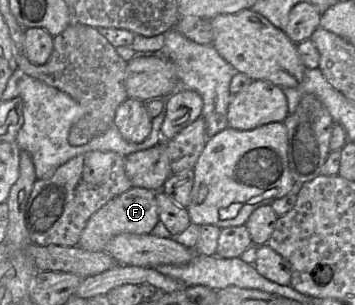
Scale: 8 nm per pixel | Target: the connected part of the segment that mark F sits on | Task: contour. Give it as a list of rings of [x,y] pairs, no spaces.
[[[132,187],[108,201],[88,220],[78,246],[87,251],[106,252],[108,243],[119,234],[150,234],[159,222],[155,192],[141,187]]]

